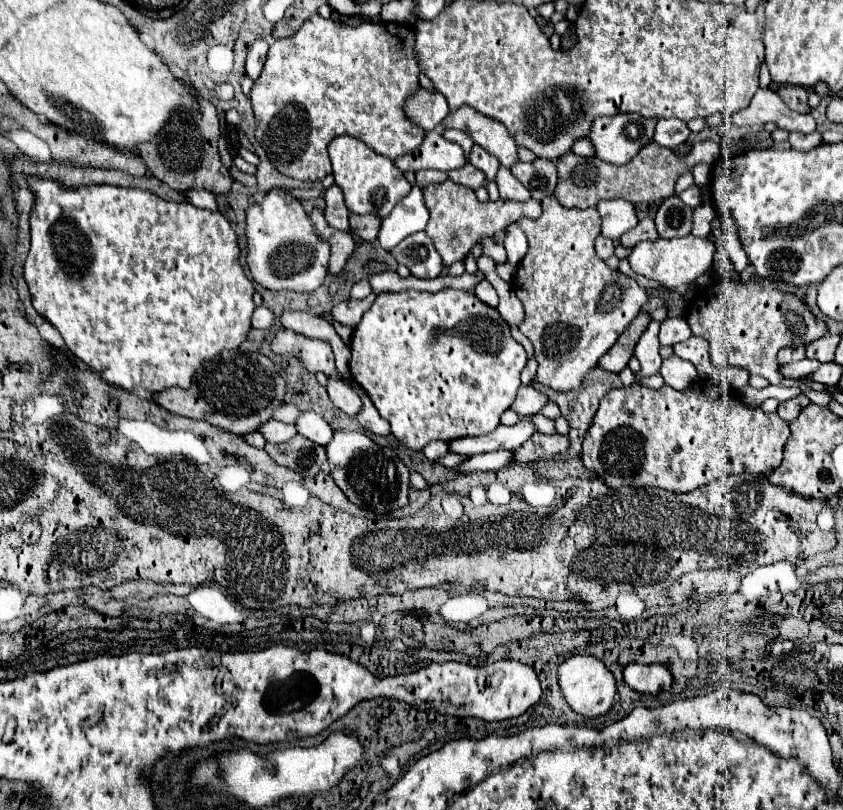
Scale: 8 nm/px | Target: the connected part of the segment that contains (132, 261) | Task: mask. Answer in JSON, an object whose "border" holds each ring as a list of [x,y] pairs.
{"border":[[[29,176],[27,186],[35,194],[35,204],[29,214],[31,248],[25,260],[25,280],[29,284],[33,306],[47,322],[51,322],[59,330],[59,334],[63,336],[69,348],[69,354],[85,362],[91,370],[99,372],[105,382],[113,386],[121,386],[125,390],[143,388],[147,392],[161,392],[163,388],[171,388],[171,386],[189,388],[193,372],[201,368],[205,360],[213,358],[221,350],[239,348],[239,344],[247,338],[247,332],[251,330],[249,320],[255,310],[255,304],[253,304],[255,288],[239,264],[237,236],[221,212],[195,208],[193,204],[185,204],[185,202],[179,204],[173,200],[165,200],[139,188],[123,188],[123,186],[111,186],[111,184],[89,184],[89,186],[65,188],[57,180]]]}

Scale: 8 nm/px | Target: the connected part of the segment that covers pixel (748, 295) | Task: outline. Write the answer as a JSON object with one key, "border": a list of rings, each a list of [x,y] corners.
{"border":[[[723,280],[717,286],[715,296],[701,294],[687,322],[693,336],[705,340],[711,338],[711,360],[721,368],[721,358],[729,366],[749,368],[753,374],[759,374],[769,380],[769,368],[775,368],[775,356],[783,346],[789,344],[809,344],[821,338],[827,332],[827,324],[813,316],[805,302],[795,294],[781,292],[771,286],[761,286],[757,282],[733,282]]]}

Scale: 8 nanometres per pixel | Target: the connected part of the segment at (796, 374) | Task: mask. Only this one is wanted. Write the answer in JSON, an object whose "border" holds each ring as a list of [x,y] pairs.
{"border":[[[805,358],[805,360],[801,360],[801,362],[785,364],[785,366],[781,368],[781,372],[783,372],[785,378],[805,378],[805,376],[809,376],[809,372],[813,372],[813,368],[819,368],[819,366],[821,366],[821,364]]]}

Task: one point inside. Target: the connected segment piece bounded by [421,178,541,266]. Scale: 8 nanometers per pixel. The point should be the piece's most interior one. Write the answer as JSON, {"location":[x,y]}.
{"location":[457,220]}

